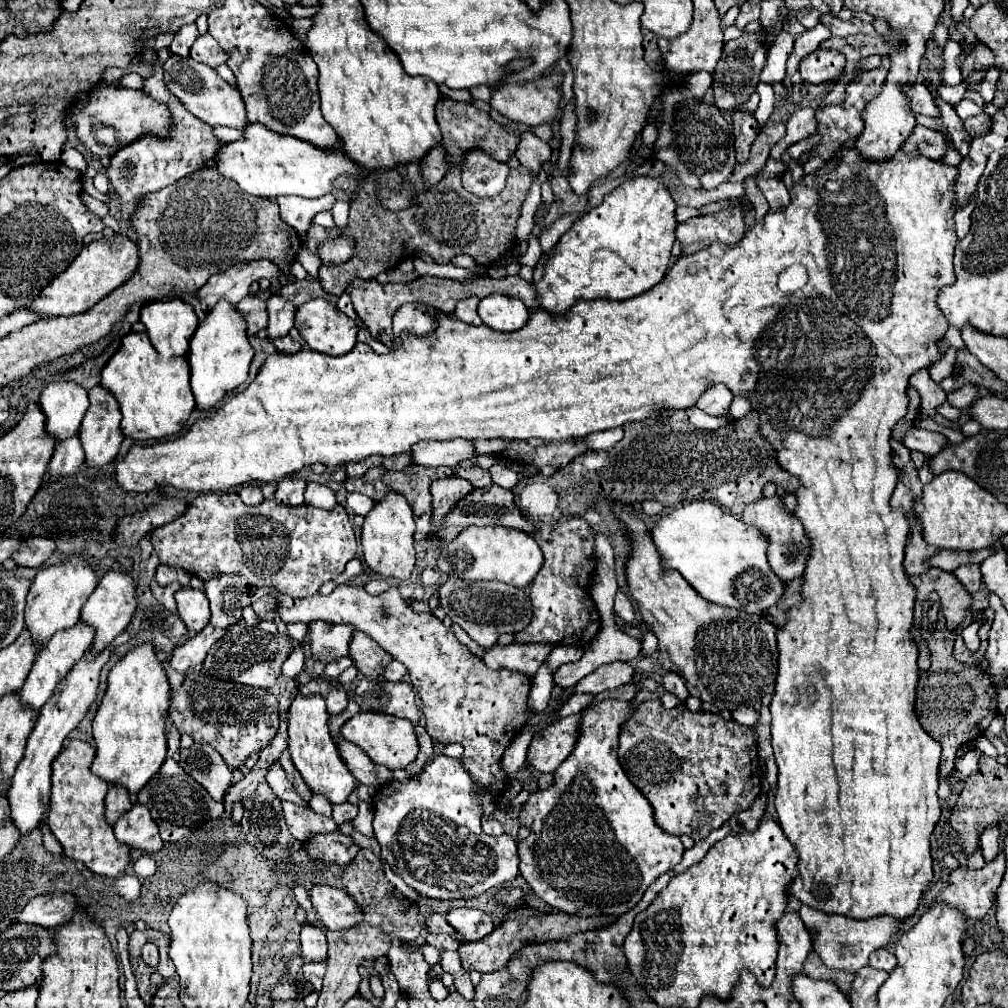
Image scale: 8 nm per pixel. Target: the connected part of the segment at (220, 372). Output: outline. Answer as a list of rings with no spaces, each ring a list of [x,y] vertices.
[[[220,301],[214,309],[208,311],[206,319],[198,325],[192,341],[190,341],[190,351],[188,351],[188,363],[190,363],[190,373],[192,373],[192,393],[196,407],[206,413],[210,411],[226,393],[236,389],[248,379],[248,369],[250,361],[254,357],[254,351],[248,343],[246,335],[246,323],[236,311],[234,305]]]

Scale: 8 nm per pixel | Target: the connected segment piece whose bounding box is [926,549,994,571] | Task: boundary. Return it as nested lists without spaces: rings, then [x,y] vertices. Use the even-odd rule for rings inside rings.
[[[940,549],[936,553],[936,557],[926,559],[926,565],[940,567],[944,571],[954,571],[966,563],[982,563],[990,553],[994,553],[994,549],[982,549],[982,551],[946,551],[946,549]]]

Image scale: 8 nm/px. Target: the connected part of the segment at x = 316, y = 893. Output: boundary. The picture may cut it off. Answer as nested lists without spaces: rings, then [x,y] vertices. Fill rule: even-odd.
[[[316,883],[310,889],[310,901],[318,913],[318,919],[330,929],[350,929],[362,921],[358,905],[338,887]]]

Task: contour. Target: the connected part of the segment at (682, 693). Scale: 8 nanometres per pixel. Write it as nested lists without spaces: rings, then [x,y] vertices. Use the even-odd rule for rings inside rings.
[[[670,671],[670,673],[666,673],[662,677],[662,687],[668,689],[668,691],[672,691],[672,693],[676,693],[682,701],[688,697],[688,687],[686,687],[684,679],[678,673],[674,673],[674,671]]]

